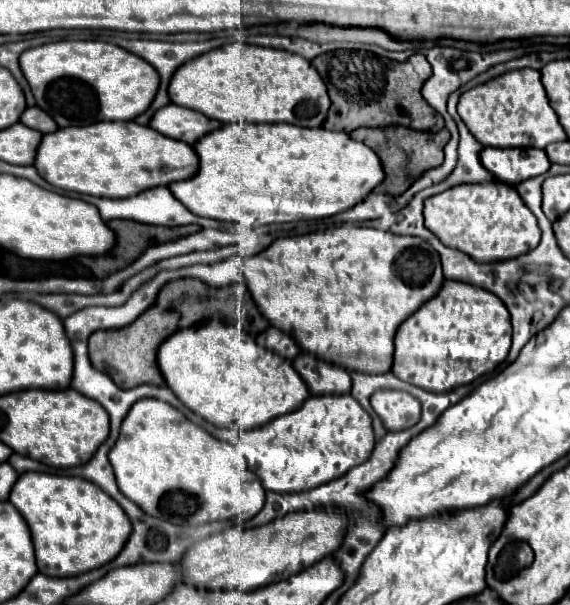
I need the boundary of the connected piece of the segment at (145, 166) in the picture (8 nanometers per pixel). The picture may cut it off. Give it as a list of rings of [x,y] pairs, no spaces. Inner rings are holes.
[[[108,121],[96,122],[80,128],[58,128],[54,134],[44,134],[34,166],[38,174],[52,186],[72,192],[82,192],[102,198],[128,198],[148,190],[150,186],[168,186],[176,180],[186,180],[196,174],[198,158],[194,158],[194,148],[186,142],[166,138],[150,126],[140,126],[136,122]]]

